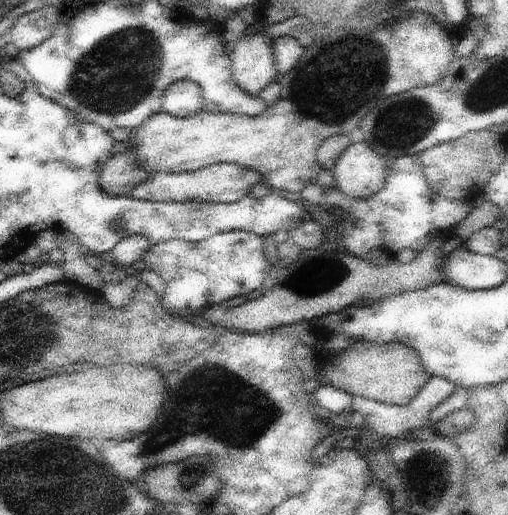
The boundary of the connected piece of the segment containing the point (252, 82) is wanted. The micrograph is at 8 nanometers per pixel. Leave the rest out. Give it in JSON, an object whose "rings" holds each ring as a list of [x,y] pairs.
{"rings":[[[261,31],[239,38],[231,53],[231,71],[235,83],[245,93],[259,98],[259,93],[279,76],[273,55],[273,39]]]}

